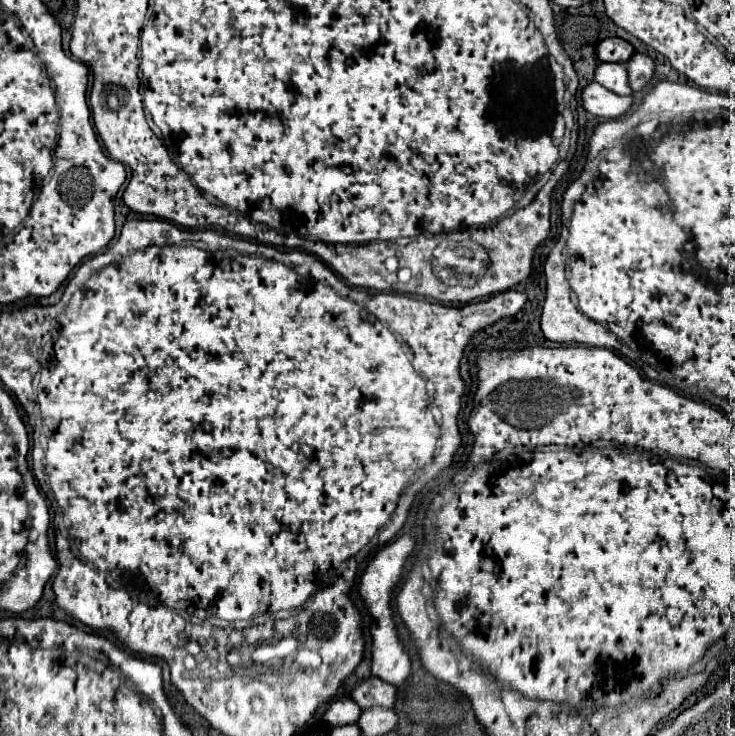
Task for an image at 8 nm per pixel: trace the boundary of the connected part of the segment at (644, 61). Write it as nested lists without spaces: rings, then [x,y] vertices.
[[[634,53],[632,59],[626,63],[626,69],[630,73],[630,87],[638,93],[642,91],[646,85],[650,85],[652,77],[654,77],[654,69],[656,63],[642,53]]]

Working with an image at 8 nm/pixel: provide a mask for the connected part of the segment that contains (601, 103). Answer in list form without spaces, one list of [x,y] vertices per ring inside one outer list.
[[[592,81],[586,85],[582,91],[582,103],[584,109],[596,117],[606,117],[606,119],[616,119],[622,117],[634,103],[634,97],[620,97],[608,89],[604,89],[600,83]]]

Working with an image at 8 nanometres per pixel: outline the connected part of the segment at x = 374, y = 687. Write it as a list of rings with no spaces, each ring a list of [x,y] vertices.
[[[370,677],[370,679],[362,681],[360,685],[356,685],[354,691],[350,693],[350,697],[352,697],[362,709],[370,709],[370,707],[374,707],[374,705],[394,707],[396,697],[398,697],[398,687],[388,685],[386,681],[380,681],[378,677]]]

